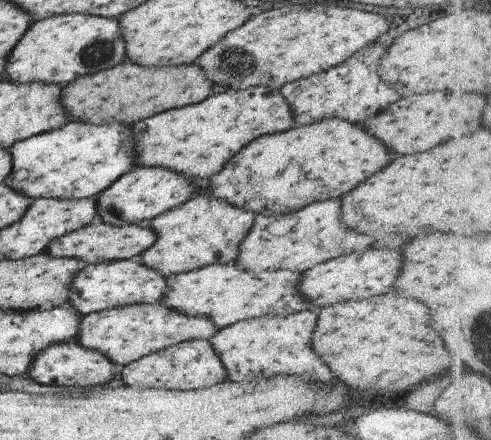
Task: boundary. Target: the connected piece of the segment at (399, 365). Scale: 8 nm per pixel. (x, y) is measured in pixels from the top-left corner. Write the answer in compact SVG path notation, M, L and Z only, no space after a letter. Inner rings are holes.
M393 290L381 296L372 296L369 300L338 302L316 311L318 320L311 346L315 354L333 370L333 376L347 384L351 390L373 390L380 398L389 399L411 390L419 382L429 381L431 376L444 374L451 364L455 364L455 360L451 360L445 350L445 342L429 328L429 308L417 300L401 298Z

